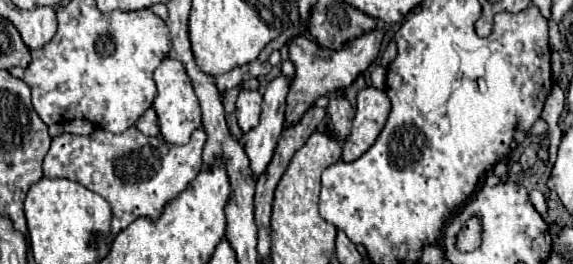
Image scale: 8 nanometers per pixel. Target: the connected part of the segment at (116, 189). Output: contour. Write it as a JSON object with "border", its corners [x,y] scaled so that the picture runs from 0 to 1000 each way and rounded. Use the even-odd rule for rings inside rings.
{"border":[[[225,481],[208,511],[183,489],[166,489],[159,511],[145,519],[110,504],[92,527],[89,564],[75,602],[75,663],[89,678],[127,678],[187,754],[197,792],[194,875],[208,883],[246,814],[274,830],[284,784],[344,670],[354,633],[351,572],[358,534],[358,489],[340,489],[333,534],[319,557],[291,542],[284,519],[257,519],[236,481]],[[183,625],[194,640],[187,648]]]}

